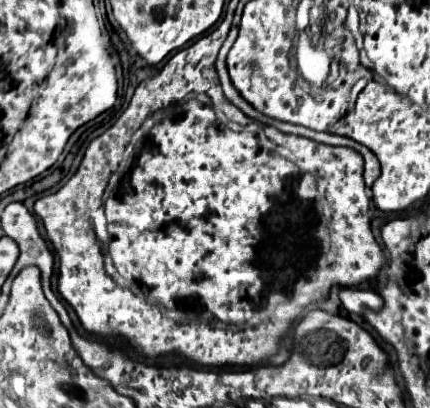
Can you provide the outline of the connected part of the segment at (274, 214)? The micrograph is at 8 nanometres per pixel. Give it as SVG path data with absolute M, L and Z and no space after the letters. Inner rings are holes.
M229 19L227 21L223 21L223 23L219 23L213 31L209 31L209 33L205 33L203 37L199 37L197 41L193 41L193 45L189 47L189 49L183 49L181 53L175 53L173 57L169 57L169 61L163 65L163 69L157 73L157 75L153 75L151 79L145 79L145 81L141 81L139 85L137 85L137 89L135 89L135 93L133 93L133 99L131 99L131 103L127 105L127 109L117 117L117 121L115 121L115 125L111 125L103 135L99 135L99 137L95 137L89 145L87 145L87 149L85 149L85 155L83 155L83 159L81 159L81 165L79 165L79 169L77 169L77 173L57 191L57 193L53 193L53 195L45 195L45 197L41 197L41 199L37 199L35 201L35 205L33 205L33 211L35 211L35 215L43 221L43 227L45 227L45 231L47 231L47 239L51 241L51 245L53 245L53 249L55 249L55 255L59 257L59 275L57 275L57 291L59 291L59 295L71 305L71 309L77 313L77 317L79 317L79 321L81 321L81 325L83 325L83 329L87 331L87 333L93 333L93 335L97 335L97 337L117 337L117 339L121 339L123 343L127 343L133 351L137 351L137 355L141 355L141 357L147 357L147 359L155 359L155 357L161 357L161 355L179 355L181 359L185 359L185 361L189 361L189 363L197 363L197 365L205 365L205 367L223 367L223 365L257 365L257 363L263 363L263 361L267 361L271 355L275 355L277 351L279 351L279 347L281 347L281 337L285 337L285 333L289 331L289 327L291 327L291 323L295 321L295 317L297 315L301 315L311 303L317 303L317 301L323 301L323 299L327 299L329 297L329 291L331 291L331 287L323 287L323 283L327 283L327 271L331 271L331 263L335 263L335 259L339 259L339 271L351 271L351 275L355 275L355 279L351 279L351 287L353 285L359 285L359 283L363 283L363 281L369 281L369 279L373 279L375 275L377 275L377 271L381 269L381 265L383 265L383 261L385 261L385 253L383 253L383 249L379 247L379 243L375 243L375 251L371 251L371 255L363 255L363 251L359 251L359 255L355 255L355 251L347 251L347 247L339 247L339 243L371 243L371 247L373 247L373 241L375 241L375 237L373 237L373 233L371 233L371 223L369 223L369 213L367 213L367 209L369 209L369 199L367 199L367 195L365 195L365 183L363 183L363 157L357 153L357 151L353 151L353 149L343 149L343 147L333 147L333 145L325 145L325 143L317 143L317 141L313 141L313 139L303 139L303 137L299 135L292 134L284 134L280 132L273 126L264 125L259 121L255 121L254 119L250 120L250 117L247 115L243 115L237 107L231 107L231 103L225 103L227 99L223 99L223 91L221 91L221 87L219 87L219 77L217 77L217 71L215 71L215 59L217 59L217 53L219 53L219 49L221 49L221 45L223 45L223 41L225 41L225 37L227 37L227 31L229 31ZM189 93L207 93L209 97L213 97L213 107L211 105L205 105L205 103L201 103L201 101L197 101L197 99L189 99L189 101L183 101ZM215 111L223 111L225 113L225 117L229 119L229 121L235 121L235 123L239 123L239 125L243 125L243 135L235 135L235 131L233 129L229 129L229 127L225 127L223 123L219 123L217 121L217 117L215 117ZM149 113L153 113L151 117L149 117L149 123L151 123L151 127L149 127L149 131L147 131L147 135L145 135L145 145L143 145L143 149L139 151L139 155L133 159L133 169L129 171L129 175L121 181L121 189L123 189L123 193L117 193L117 195L113 195L113 197L107 197L105 201L101 201L101 195L103 195L103 191L105 191L105 187L107 187L107 179L109 179L109 175L111 175L111 171L115 171L117 169L117 165L121 163L121 159L123 159L123 149L125 149L125 145L127 145L127 141L129 141L129 137L133 135L133 131L143 123L143 119L149 115ZM309 167L319 175L319 177L323 177L320 180L315 177L315 175L311 175L309 173ZM101 203L103 203L103 211L105 211L105 217L107 217L107 231L109 237L101 238L100 234L95 234L93 231L93 223L91 223L91 209L99 209L101 207ZM133 285L139 285L139 287L145 287L147 289L147 293L149 293L149 301L151 304L147 302L144 298L140 298L137 296L133 296ZM273 297L277 297L277 303L273 303L273 311L269 311L269 313L273 313L273 319L269 319L267 323L261 323L261 325L255 325L255 327L245 327L245 329L239 329L239 331L231 331L231 327L239 327L239 325L245 325L245 323L249 323L257 313L261 313L261 309L267 309L267 307L271 307L269 303L269 299L273 299ZM163 311L169 311L171 313L171 317L173 319L169 319ZM189 325L227 325L227 327L189 327Z

